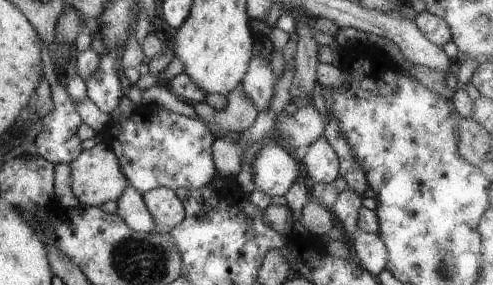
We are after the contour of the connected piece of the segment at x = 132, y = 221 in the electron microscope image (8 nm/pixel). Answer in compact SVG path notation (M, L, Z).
M129 185L127 190L117 200L117 213L133 231L151 234L162 231L145 207L142 194Z

